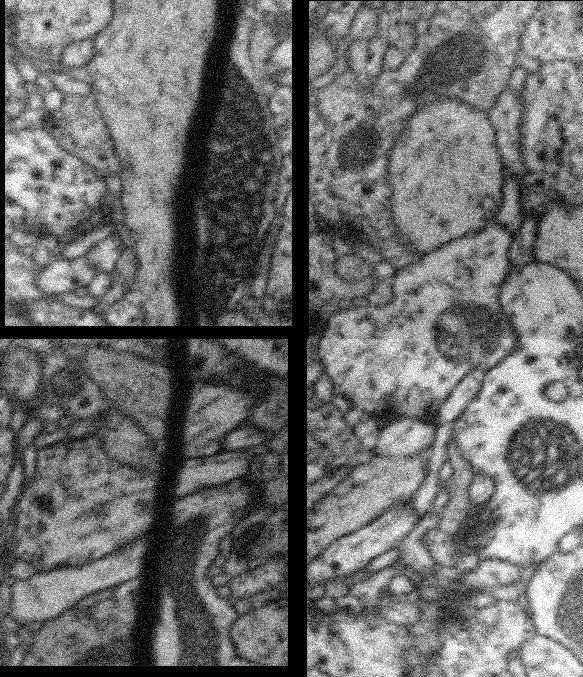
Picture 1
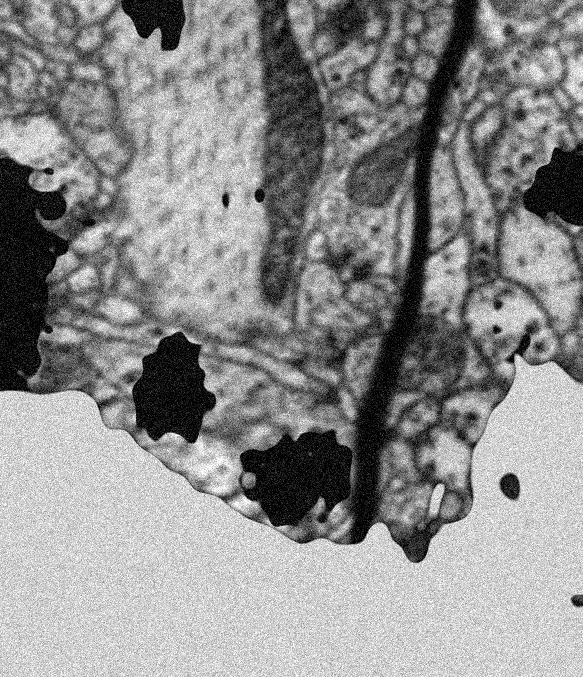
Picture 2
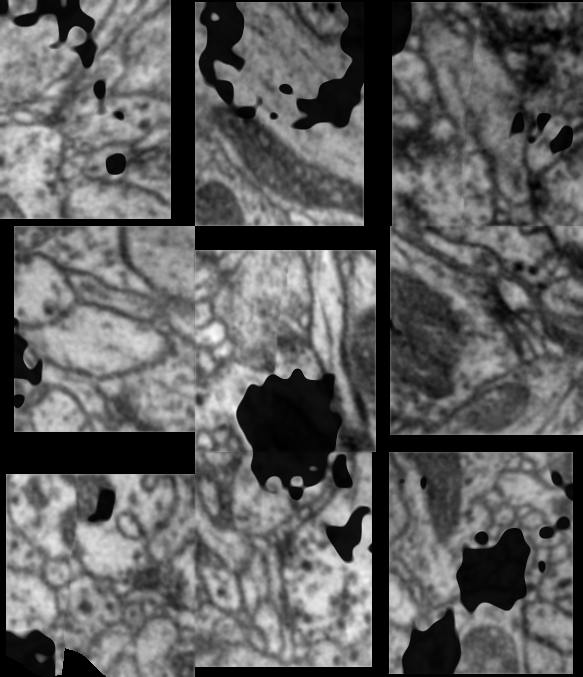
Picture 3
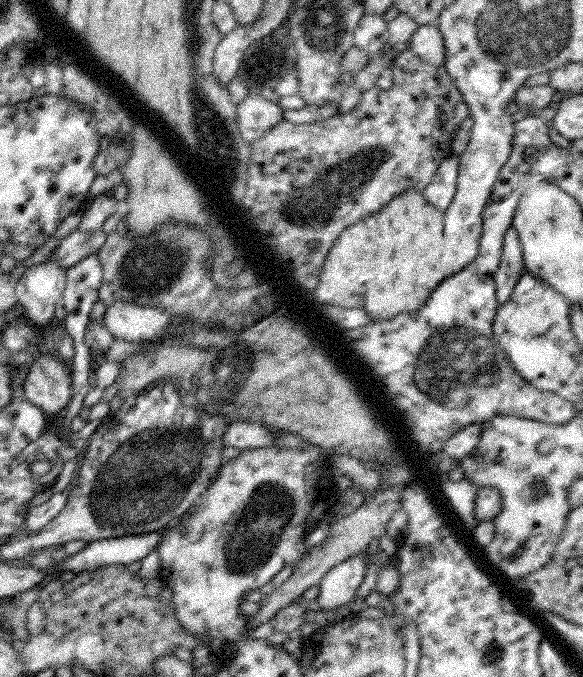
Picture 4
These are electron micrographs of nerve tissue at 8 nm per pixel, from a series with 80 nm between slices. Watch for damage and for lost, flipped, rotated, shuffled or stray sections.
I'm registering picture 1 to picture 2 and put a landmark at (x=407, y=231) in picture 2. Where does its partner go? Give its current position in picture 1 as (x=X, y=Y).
(x=393, y=198)

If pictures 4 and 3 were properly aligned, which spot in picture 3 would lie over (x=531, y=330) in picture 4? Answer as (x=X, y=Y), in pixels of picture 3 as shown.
(x=28, y=283)

